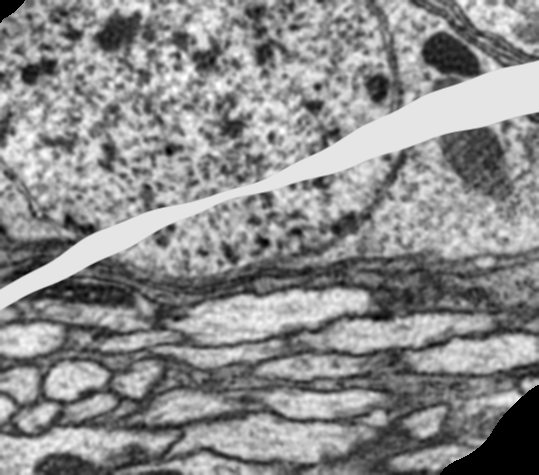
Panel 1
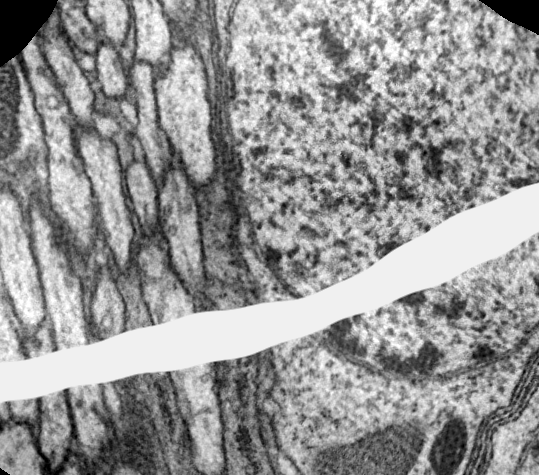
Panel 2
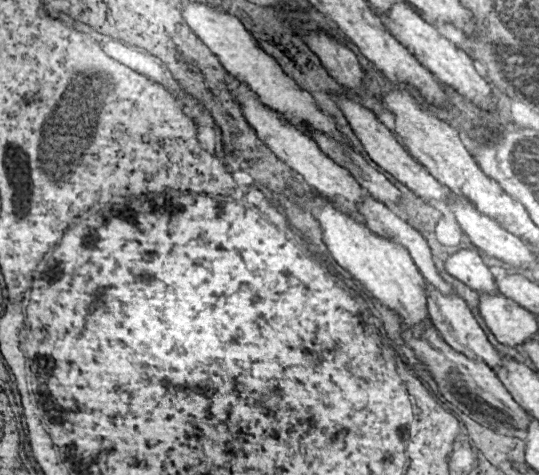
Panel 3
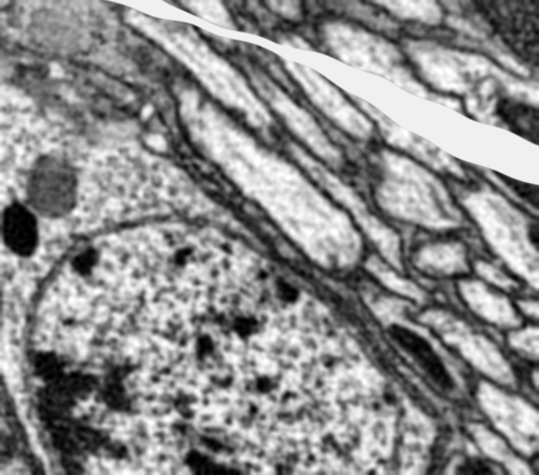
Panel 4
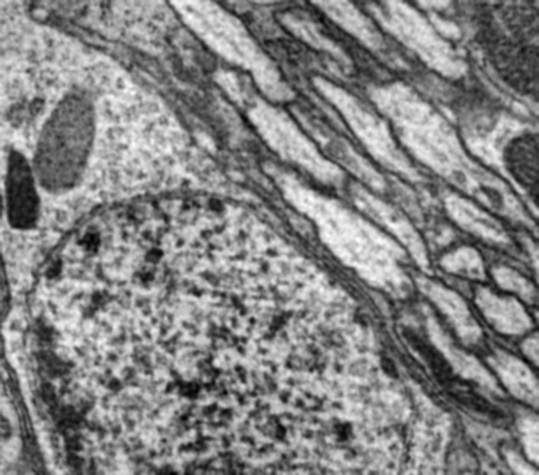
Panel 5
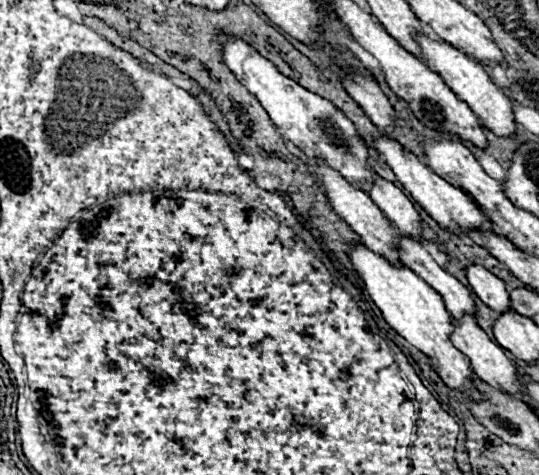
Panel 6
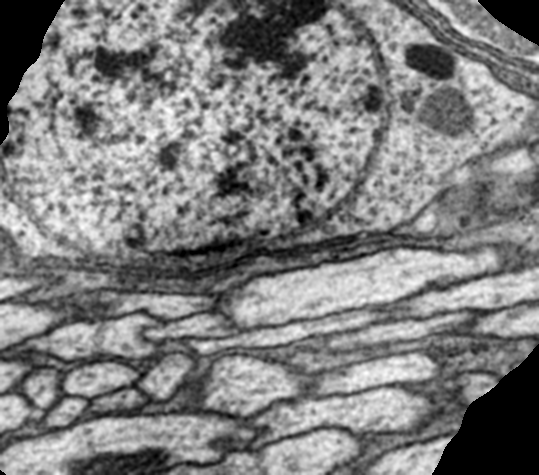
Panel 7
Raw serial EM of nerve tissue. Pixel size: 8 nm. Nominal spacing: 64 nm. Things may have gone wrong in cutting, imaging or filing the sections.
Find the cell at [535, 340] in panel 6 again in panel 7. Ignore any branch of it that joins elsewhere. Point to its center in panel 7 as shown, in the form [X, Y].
[89, 381]

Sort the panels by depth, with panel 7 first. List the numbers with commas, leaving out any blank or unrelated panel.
7, 4, 1, 5, 3, 2, 6

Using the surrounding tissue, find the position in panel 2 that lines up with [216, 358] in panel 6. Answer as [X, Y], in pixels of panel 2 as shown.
[375, 150]

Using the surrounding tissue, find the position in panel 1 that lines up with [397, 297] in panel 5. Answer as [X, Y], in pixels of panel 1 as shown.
[147, 310]

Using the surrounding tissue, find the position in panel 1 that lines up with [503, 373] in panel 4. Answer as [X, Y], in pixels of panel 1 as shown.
[20, 340]

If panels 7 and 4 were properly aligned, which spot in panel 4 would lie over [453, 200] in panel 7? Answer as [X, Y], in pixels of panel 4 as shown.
[119, 134]

